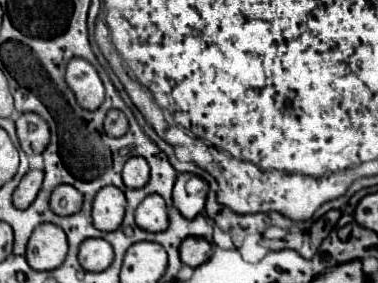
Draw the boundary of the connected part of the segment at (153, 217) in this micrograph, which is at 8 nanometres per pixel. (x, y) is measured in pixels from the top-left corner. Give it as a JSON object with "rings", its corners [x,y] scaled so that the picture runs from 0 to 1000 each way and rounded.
{"rings":[[[392,689],[360,739],[360,795],[381,816],[434,816],[444,802],[439,717],[423,689]]]}

